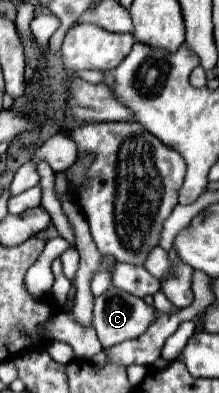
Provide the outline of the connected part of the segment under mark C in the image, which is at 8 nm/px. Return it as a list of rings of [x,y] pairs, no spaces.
[[[111,286],[105,294],[101,294],[95,300],[95,310],[93,310],[93,326],[97,330],[97,336],[103,344],[103,348],[111,348],[115,344],[121,344],[125,340],[135,340],[137,336],[141,336],[153,320],[157,320],[157,310],[149,304],[145,304],[145,300],[129,294],[129,292],[121,292],[119,288]]]

